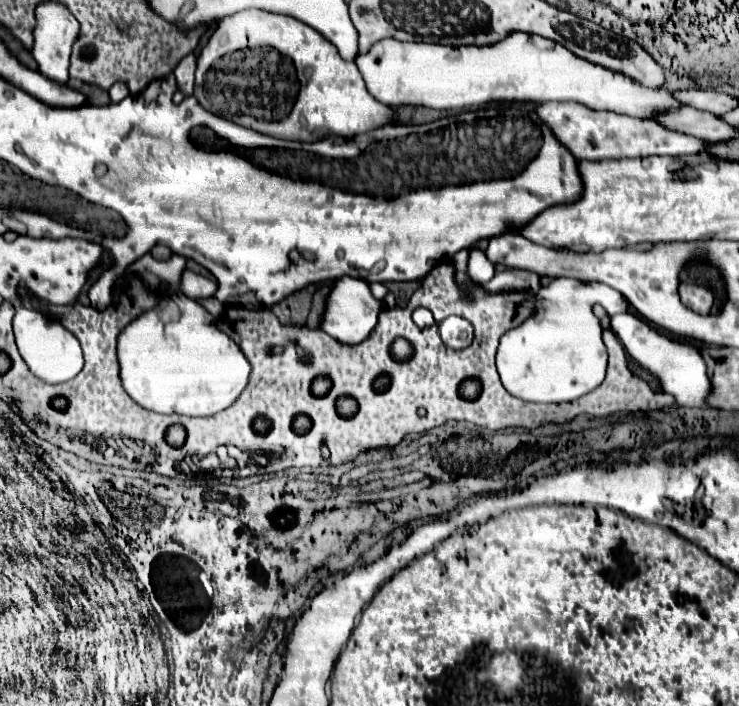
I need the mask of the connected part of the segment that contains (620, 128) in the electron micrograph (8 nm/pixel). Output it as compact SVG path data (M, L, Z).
M542 103L536 109L542 121L552 125L552 131L560 141L568 143L576 159L600 161L600 159L624 159L624 157L652 157L652 155L670 155L682 157L692 153L702 153L708 149L708 141L698 137L672 131L652 119L634 119L628 115L612 111L594 111L580 103Z

